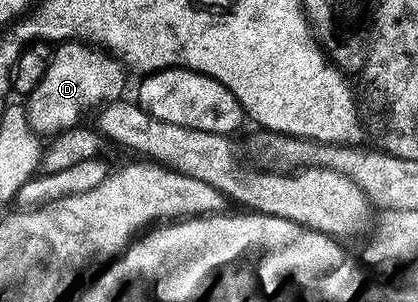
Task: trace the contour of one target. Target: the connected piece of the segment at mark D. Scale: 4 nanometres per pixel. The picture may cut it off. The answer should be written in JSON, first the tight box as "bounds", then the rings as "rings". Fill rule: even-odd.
{"bounds":[27,41,126,138],"rings":[[[66,41],[55,49],[44,81],[27,99],[31,128],[42,138],[54,138],[77,127],[84,113],[125,97],[126,75],[122,61],[103,49],[83,41]]]}

